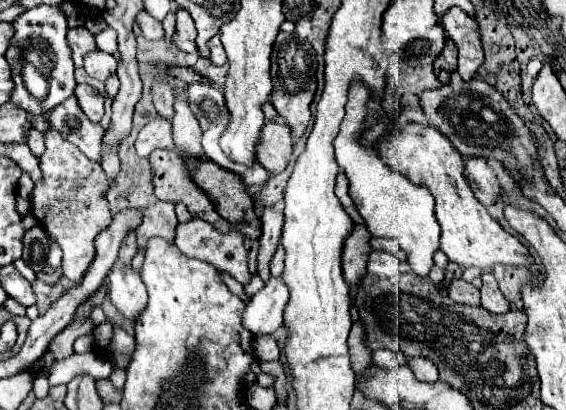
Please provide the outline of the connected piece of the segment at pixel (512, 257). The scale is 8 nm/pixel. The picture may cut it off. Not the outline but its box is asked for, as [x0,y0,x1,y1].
[377,123,537,273]

